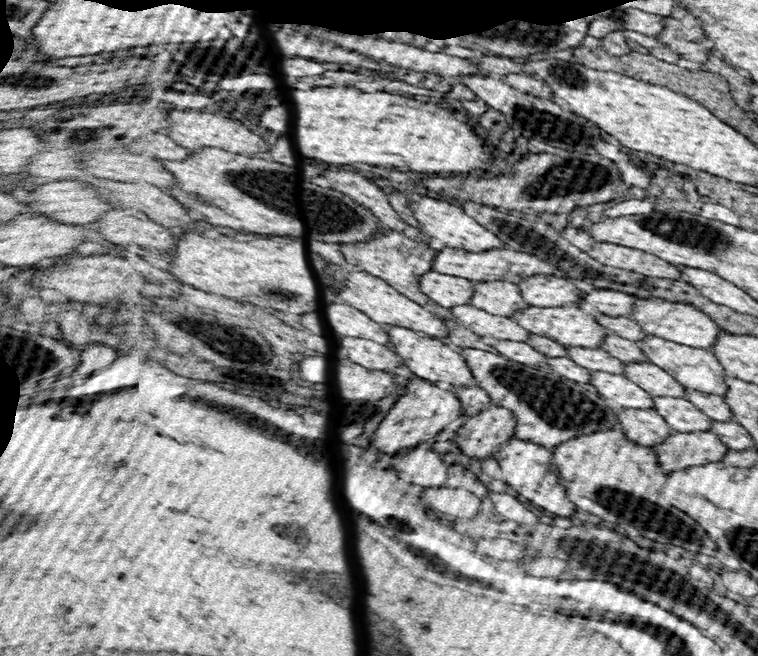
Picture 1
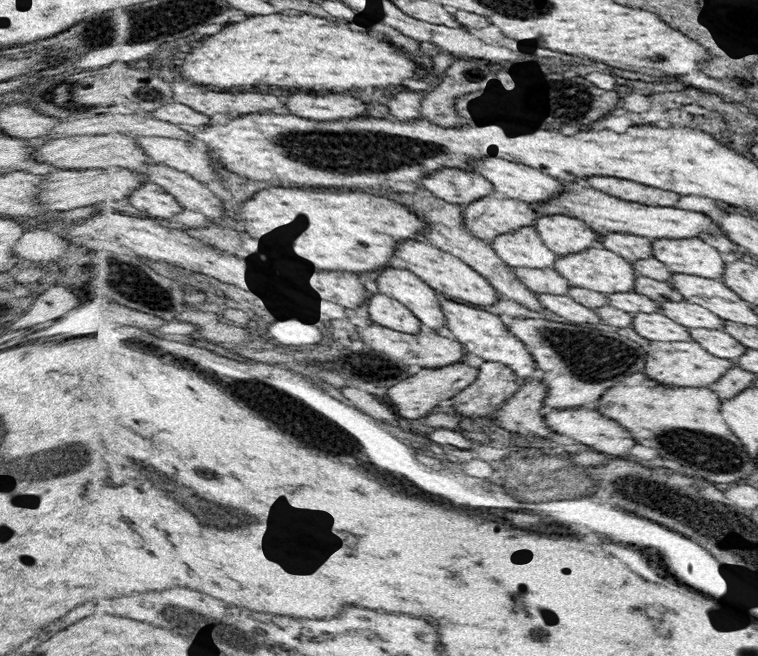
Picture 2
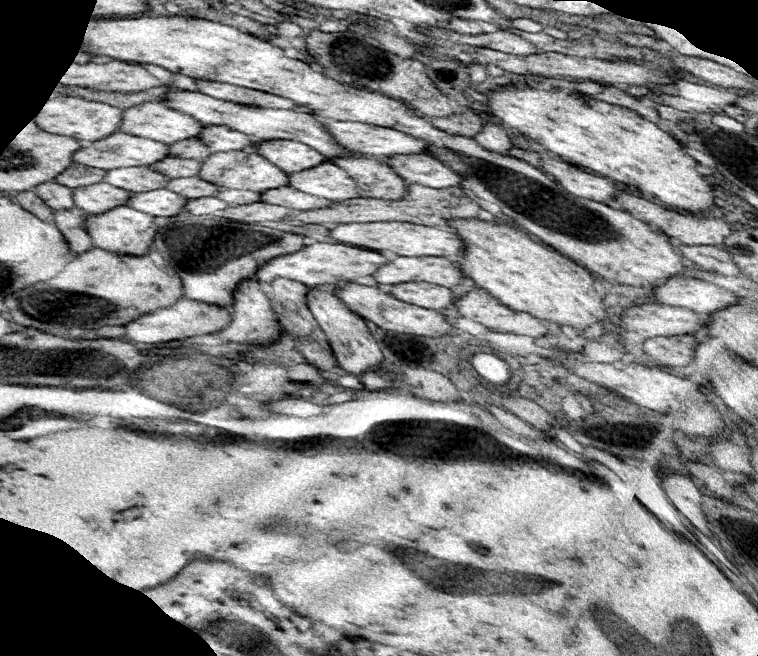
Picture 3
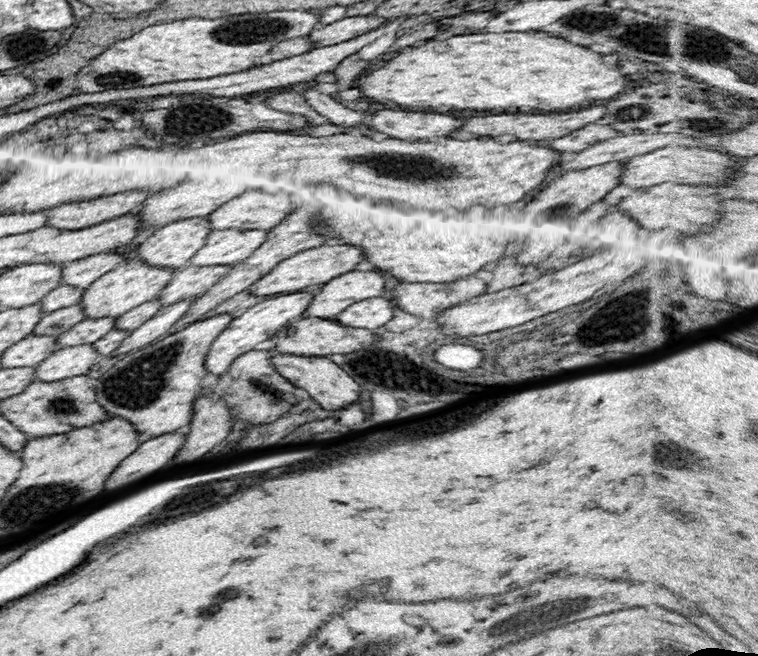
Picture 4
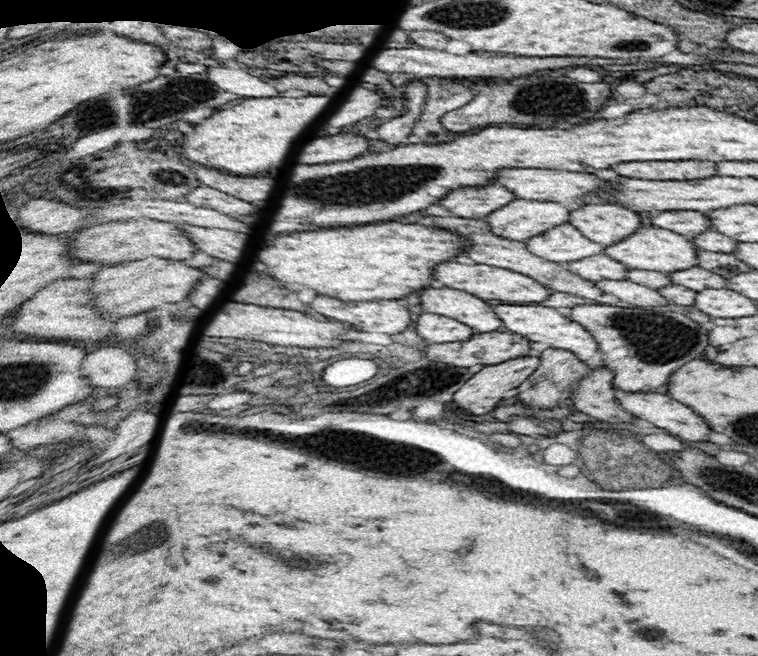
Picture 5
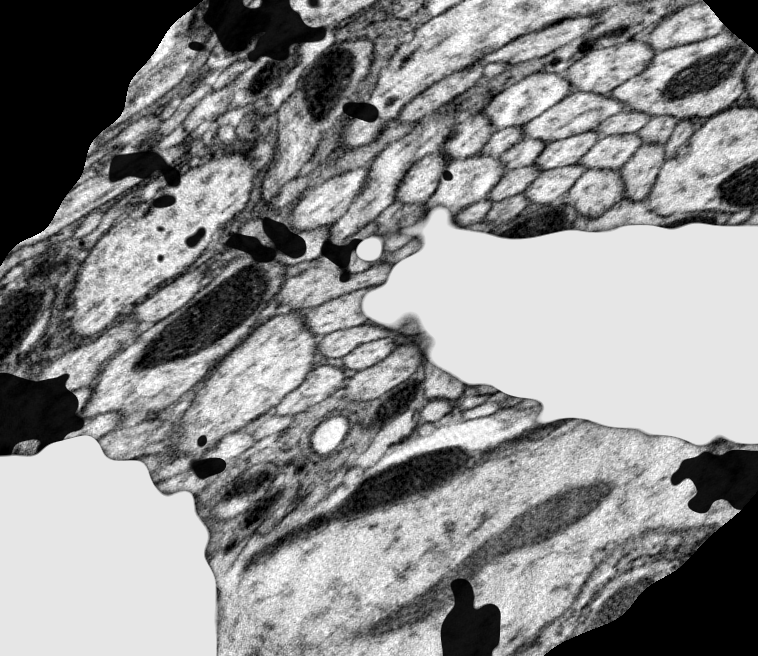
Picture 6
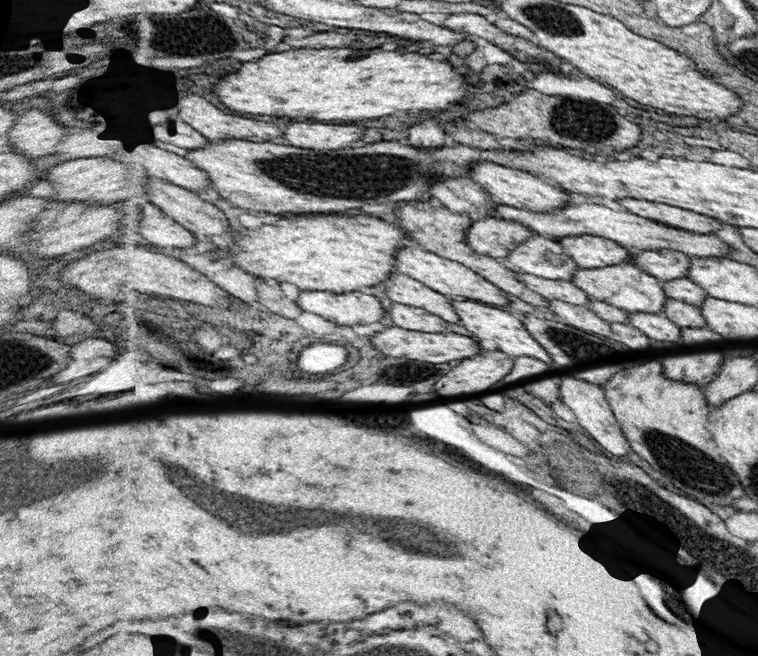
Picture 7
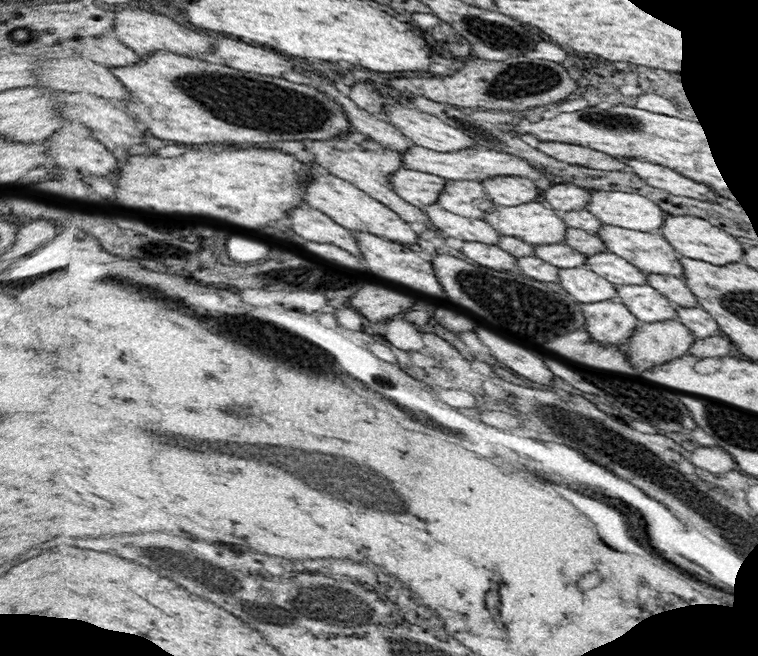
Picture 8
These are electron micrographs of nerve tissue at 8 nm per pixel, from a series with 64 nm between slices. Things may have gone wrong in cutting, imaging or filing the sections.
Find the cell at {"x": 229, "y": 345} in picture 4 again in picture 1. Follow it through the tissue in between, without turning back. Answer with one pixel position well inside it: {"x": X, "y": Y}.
{"x": 431, "y": 360}

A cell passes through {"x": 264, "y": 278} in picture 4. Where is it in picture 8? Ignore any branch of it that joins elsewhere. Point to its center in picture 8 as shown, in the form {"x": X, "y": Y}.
{"x": 348, "y": 205}

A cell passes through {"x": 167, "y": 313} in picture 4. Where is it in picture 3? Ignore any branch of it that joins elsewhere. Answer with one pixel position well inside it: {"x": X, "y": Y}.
{"x": 257, "y": 211}

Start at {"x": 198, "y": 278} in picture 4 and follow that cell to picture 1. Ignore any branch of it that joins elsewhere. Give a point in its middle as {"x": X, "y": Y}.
{"x": 488, "y": 325}

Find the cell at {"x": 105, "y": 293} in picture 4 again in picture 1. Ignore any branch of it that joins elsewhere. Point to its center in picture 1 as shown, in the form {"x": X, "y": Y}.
{"x": 566, "y": 325}

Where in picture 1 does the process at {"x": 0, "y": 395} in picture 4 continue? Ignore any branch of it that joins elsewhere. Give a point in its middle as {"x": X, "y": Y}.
{"x": 684, "y": 416}

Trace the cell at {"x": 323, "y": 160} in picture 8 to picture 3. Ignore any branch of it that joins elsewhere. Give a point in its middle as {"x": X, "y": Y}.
{"x": 423, "y": 205}

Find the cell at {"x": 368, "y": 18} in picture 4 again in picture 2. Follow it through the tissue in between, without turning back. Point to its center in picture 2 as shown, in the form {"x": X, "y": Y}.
{"x": 430, "y": 11}

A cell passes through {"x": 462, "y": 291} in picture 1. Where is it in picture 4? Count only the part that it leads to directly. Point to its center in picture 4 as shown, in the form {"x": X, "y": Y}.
{"x": 254, "y": 211}

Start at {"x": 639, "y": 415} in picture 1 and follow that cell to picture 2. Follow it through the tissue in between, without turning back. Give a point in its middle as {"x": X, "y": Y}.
{"x": 687, "y": 363}

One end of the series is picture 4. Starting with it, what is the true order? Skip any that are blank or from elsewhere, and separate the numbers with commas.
4, 5, 2, 3, 7, 6, 8, 1

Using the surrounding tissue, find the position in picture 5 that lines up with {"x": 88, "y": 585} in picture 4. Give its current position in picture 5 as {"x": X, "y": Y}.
{"x": 750, "y": 579}

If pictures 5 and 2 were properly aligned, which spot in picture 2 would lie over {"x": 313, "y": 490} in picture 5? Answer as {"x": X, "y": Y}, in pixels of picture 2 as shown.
{"x": 237, "y": 442}

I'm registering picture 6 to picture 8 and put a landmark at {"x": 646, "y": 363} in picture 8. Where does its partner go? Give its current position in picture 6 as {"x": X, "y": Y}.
{"x": 635, "y": 194}

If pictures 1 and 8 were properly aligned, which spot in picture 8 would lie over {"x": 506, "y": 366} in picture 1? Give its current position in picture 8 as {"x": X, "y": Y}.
{"x": 468, "y": 271}

